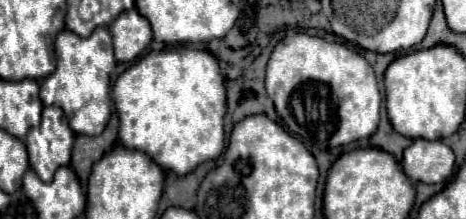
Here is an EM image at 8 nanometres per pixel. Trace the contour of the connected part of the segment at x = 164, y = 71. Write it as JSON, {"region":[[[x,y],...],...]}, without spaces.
{"region":[[[170,46],[160,52],[150,52],[144,58],[140,58],[136,64],[132,64],[126,72],[122,72],[114,86],[112,86],[112,102],[120,118],[120,128],[118,128],[118,140],[124,148],[128,150],[138,150],[148,154],[162,170],[170,170],[176,176],[186,176],[192,172],[196,166],[208,162],[208,160],[218,160],[220,154],[224,152],[224,116],[226,116],[226,88],[224,88],[224,76],[220,74],[218,60],[208,52],[208,50],[198,50],[198,48],[188,48],[188,46]]]}

